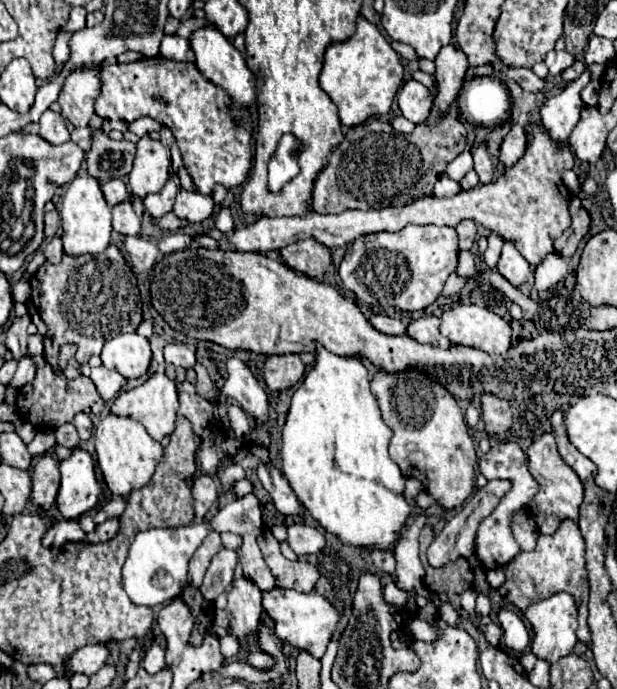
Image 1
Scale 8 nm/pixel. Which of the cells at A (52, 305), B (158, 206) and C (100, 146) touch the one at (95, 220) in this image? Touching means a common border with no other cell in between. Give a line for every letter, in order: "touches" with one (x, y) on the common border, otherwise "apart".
A: touches (88, 253)
B: apart
C: touches (94, 177)

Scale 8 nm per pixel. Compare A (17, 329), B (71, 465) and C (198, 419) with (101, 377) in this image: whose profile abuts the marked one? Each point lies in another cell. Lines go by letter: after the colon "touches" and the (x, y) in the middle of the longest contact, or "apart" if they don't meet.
A: apart
B: apart
C: apart

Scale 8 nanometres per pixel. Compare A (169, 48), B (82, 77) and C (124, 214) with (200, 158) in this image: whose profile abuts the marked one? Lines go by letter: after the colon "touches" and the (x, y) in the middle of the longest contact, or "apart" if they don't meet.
A: touches (175, 60)
B: touches (101, 86)
C: apart

